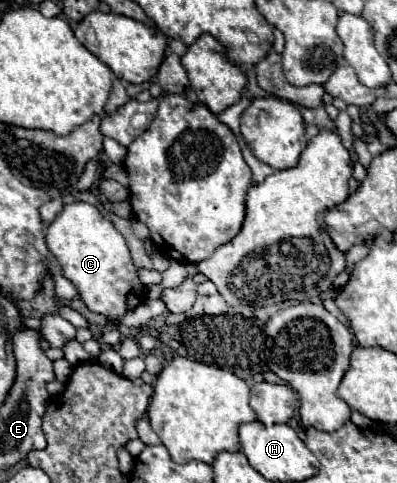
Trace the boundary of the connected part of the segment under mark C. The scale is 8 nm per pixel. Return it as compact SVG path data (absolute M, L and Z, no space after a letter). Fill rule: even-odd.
M65 204L47 228L47 248L63 266L65 278L69 278L77 286L81 300L87 304L89 310L117 320L127 310L133 310L139 304L143 290L137 284L137 268L131 262L127 242L115 230L111 220L107 220L93 204ZM131 292L133 302L127 300Z

